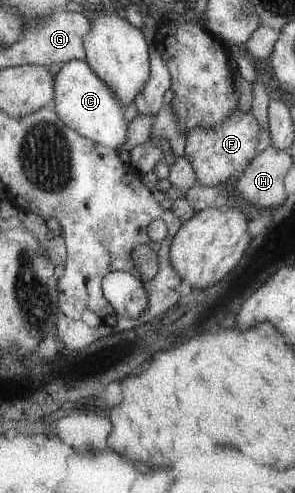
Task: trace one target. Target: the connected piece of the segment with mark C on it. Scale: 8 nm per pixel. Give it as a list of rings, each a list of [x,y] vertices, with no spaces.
[[[67,61],[54,76],[54,98],[51,107],[79,136],[102,143],[115,150],[125,142],[127,122],[123,120],[123,107],[106,84],[90,69],[86,61]]]

